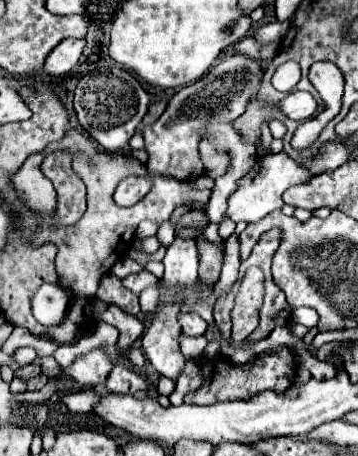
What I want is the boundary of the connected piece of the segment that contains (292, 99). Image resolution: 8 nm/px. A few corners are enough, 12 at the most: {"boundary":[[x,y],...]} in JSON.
{"boundary":[[297,91],[273,104],[291,120],[317,110],[309,92]]}

